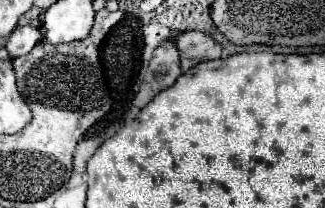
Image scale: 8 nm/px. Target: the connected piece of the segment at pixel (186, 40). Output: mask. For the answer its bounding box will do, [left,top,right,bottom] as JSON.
[176,30,222,70]

